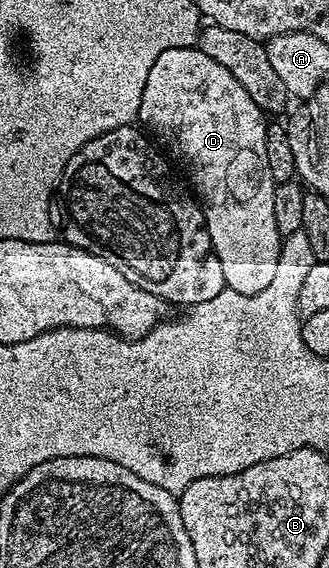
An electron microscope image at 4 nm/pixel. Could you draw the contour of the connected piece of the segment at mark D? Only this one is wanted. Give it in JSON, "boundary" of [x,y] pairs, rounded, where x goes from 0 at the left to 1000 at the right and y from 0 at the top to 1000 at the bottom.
{"boundary":[[[599,81],[498,86],[498,93],[486,93],[486,100],[474,100],[474,109],[462,113],[462,123],[450,127],[450,144],[438,150],[438,171],[426,178],[426,192],[419,194],[419,210],[429,215],[444,215],[498,250],[541,259],[556,283],[565,285],[565,301],[578,306],[581,319],[590,320],[593,331],[587,329],[587,335],[623,370],[626,401],[638,412],[657,452],[669,452],[669,467],[681,474],[681,495],[690,507],[745,519],[790,516],[790,509],[802,509],[827,496],[833,458],[839,454],[839,414],[830,391],[805,389],[809,393],[796,393],[796,379],[802,386],[799,359],[793,364],[790,359],[772,357],[772,266],[778,259],[778,245],[772,252],[772,202],[778,204],[778,190],[766,171],[742,157],[742,150],[729,150],[729,143],[717,143],[717,136],[705,136],[705,129],[693,129],[693,121],[681,121],[681,114],[666,114],[663,109],[644,107],[644,100],[632,100],[632,93],[602,88]]]}

